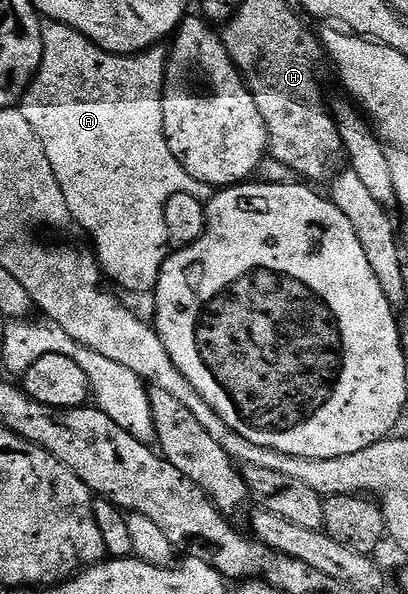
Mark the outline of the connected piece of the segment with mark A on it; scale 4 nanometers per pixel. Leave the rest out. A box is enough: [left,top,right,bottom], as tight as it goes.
[21,19,209,294]

